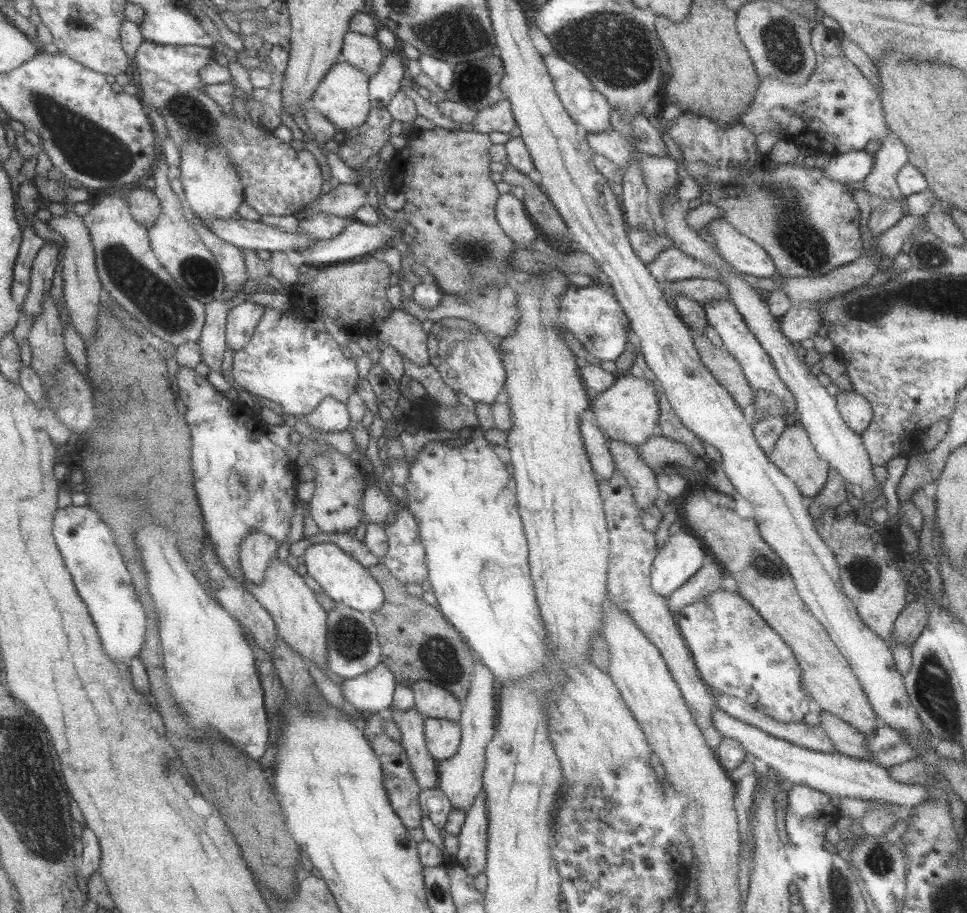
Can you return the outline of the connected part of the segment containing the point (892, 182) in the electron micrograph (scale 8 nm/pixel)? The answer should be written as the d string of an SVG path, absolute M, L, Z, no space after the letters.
M888 131L888 135L881 140L878 151L872 157L874 166L869 176L865 176L865 180L862 181L862 190L870 197L877 196L882 202L902 200L895 175L908 162L906 146L895 133Z

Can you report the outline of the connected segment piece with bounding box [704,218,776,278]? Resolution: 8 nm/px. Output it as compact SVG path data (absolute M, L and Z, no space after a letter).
M712 219L704 227L708 227L708 236L716 246L716 252L736 272L767 278L776 271L765 250L735 230L727 221Z

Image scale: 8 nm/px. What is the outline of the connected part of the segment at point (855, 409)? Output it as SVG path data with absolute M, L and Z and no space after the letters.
M840 391L835 398L836 407L845 424L860 435L870 423L872 412L867 400L856 392Z

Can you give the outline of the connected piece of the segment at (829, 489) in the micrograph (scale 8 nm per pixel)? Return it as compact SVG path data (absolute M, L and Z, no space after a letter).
M833 468L828 470L828 475L823 488L811 499L808 505L809 518L817 519L817 515L821 515L821 511L829 509L830 506L837 506L841 502L845 502L846 496L845 481L837 474Z

